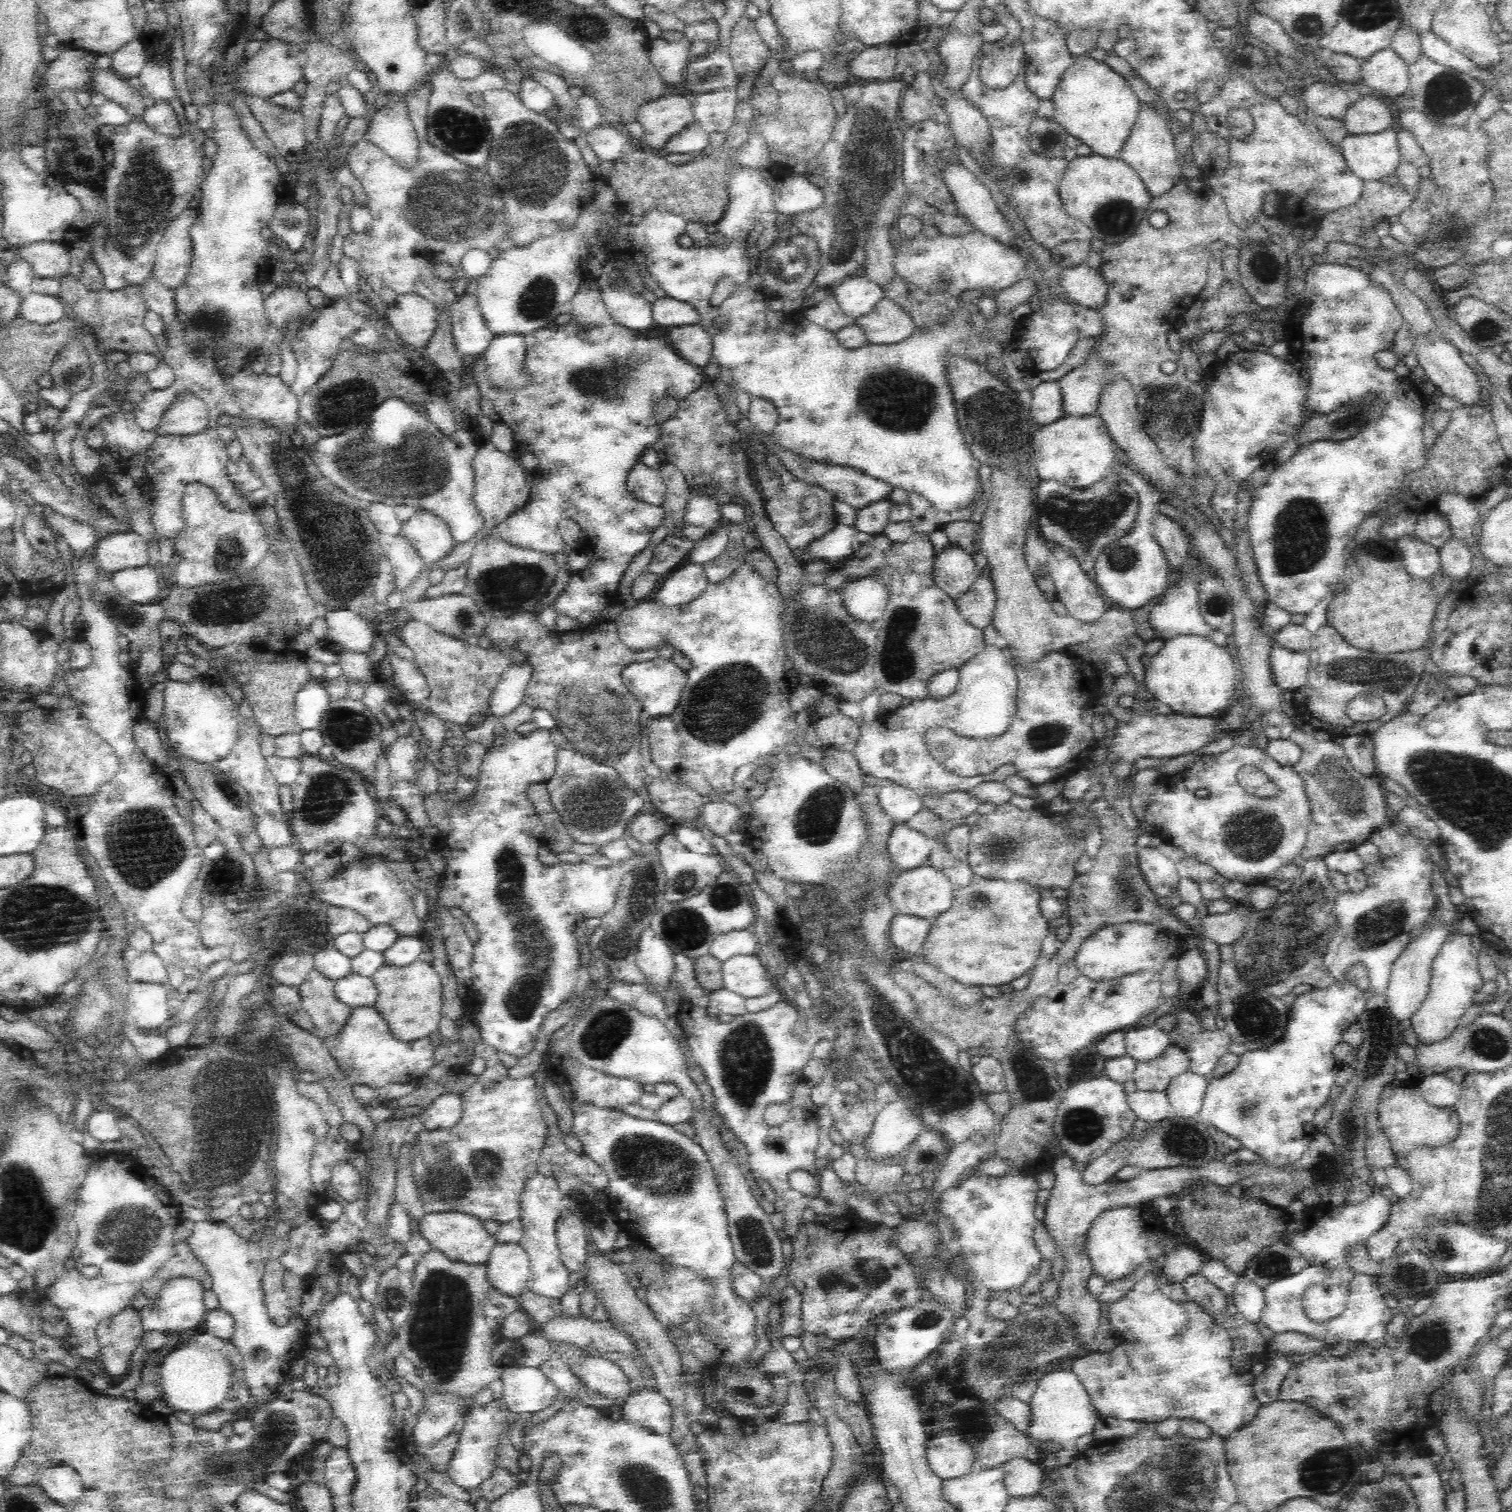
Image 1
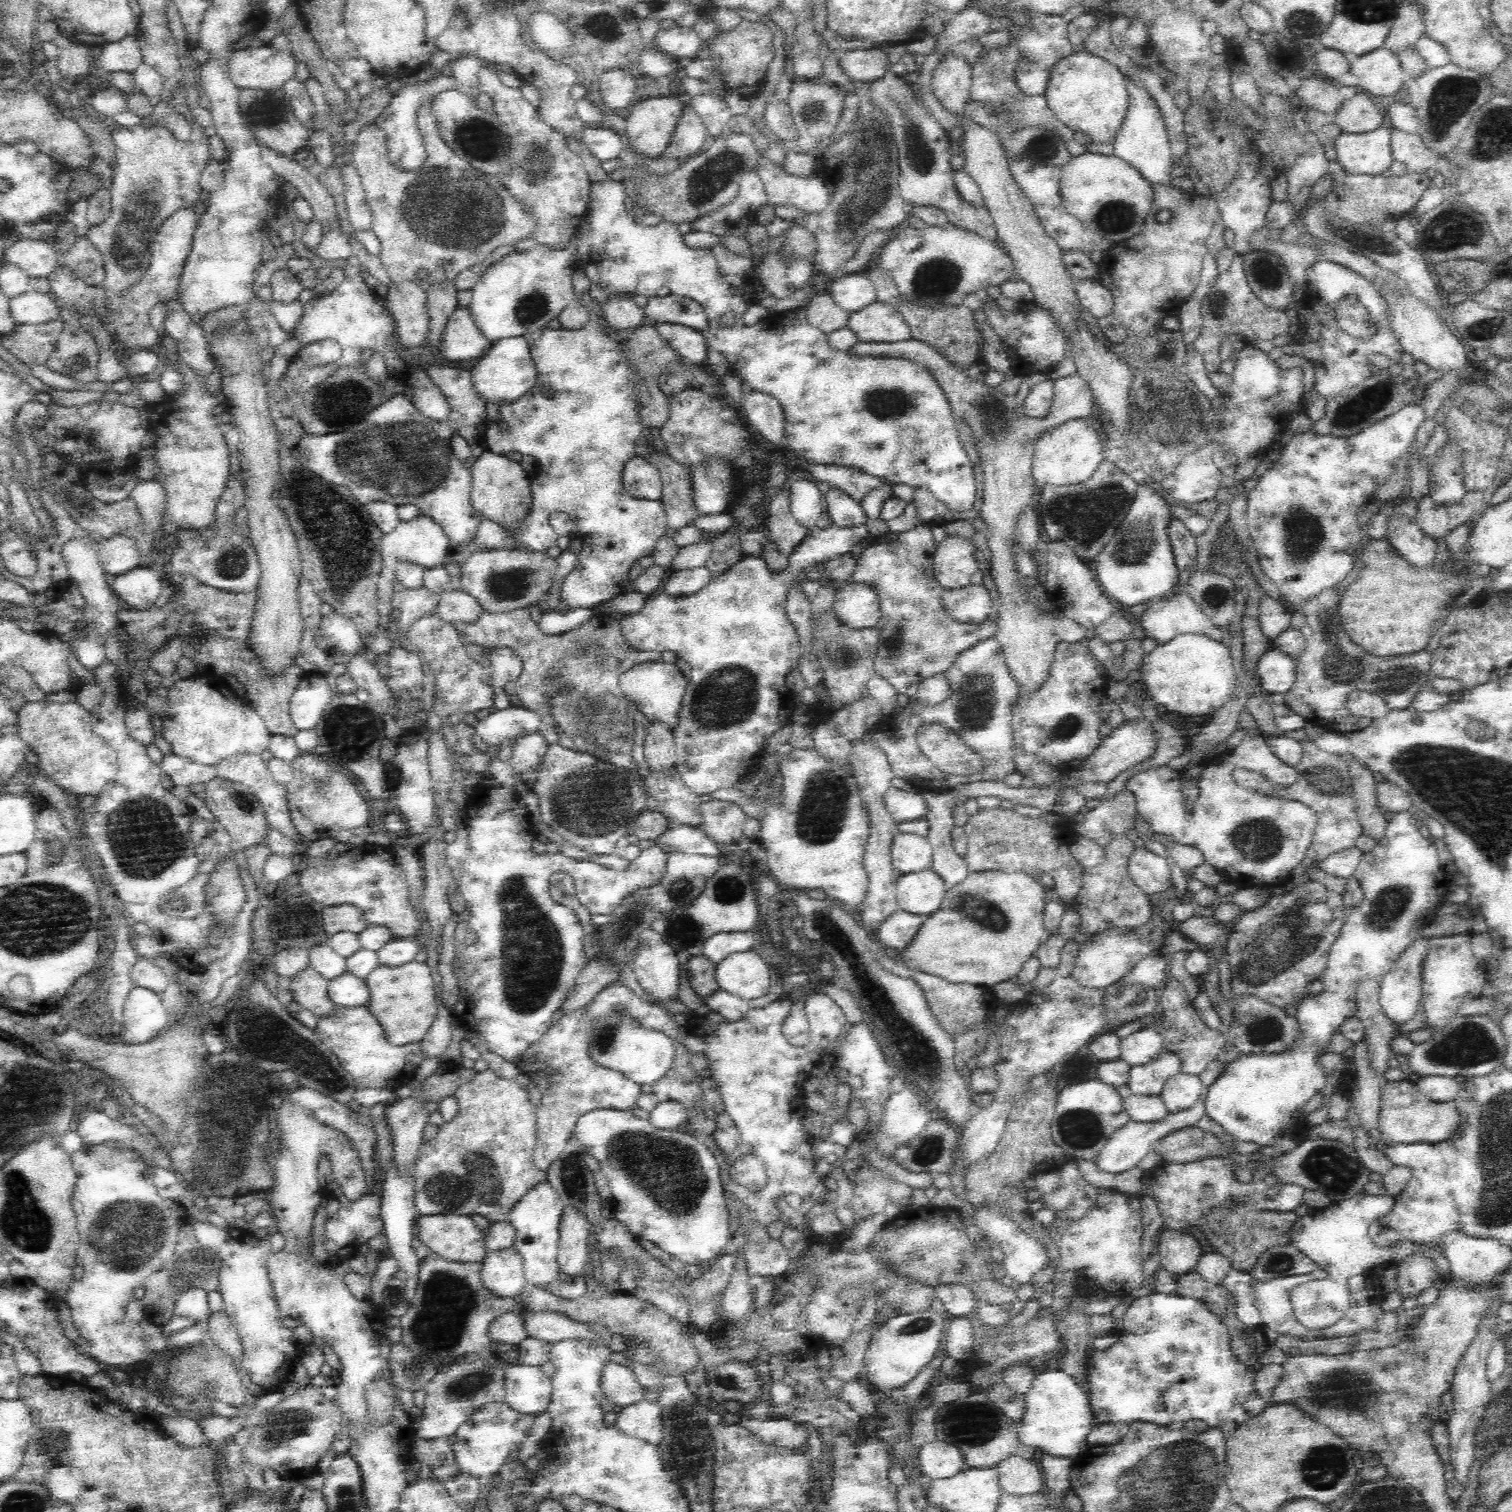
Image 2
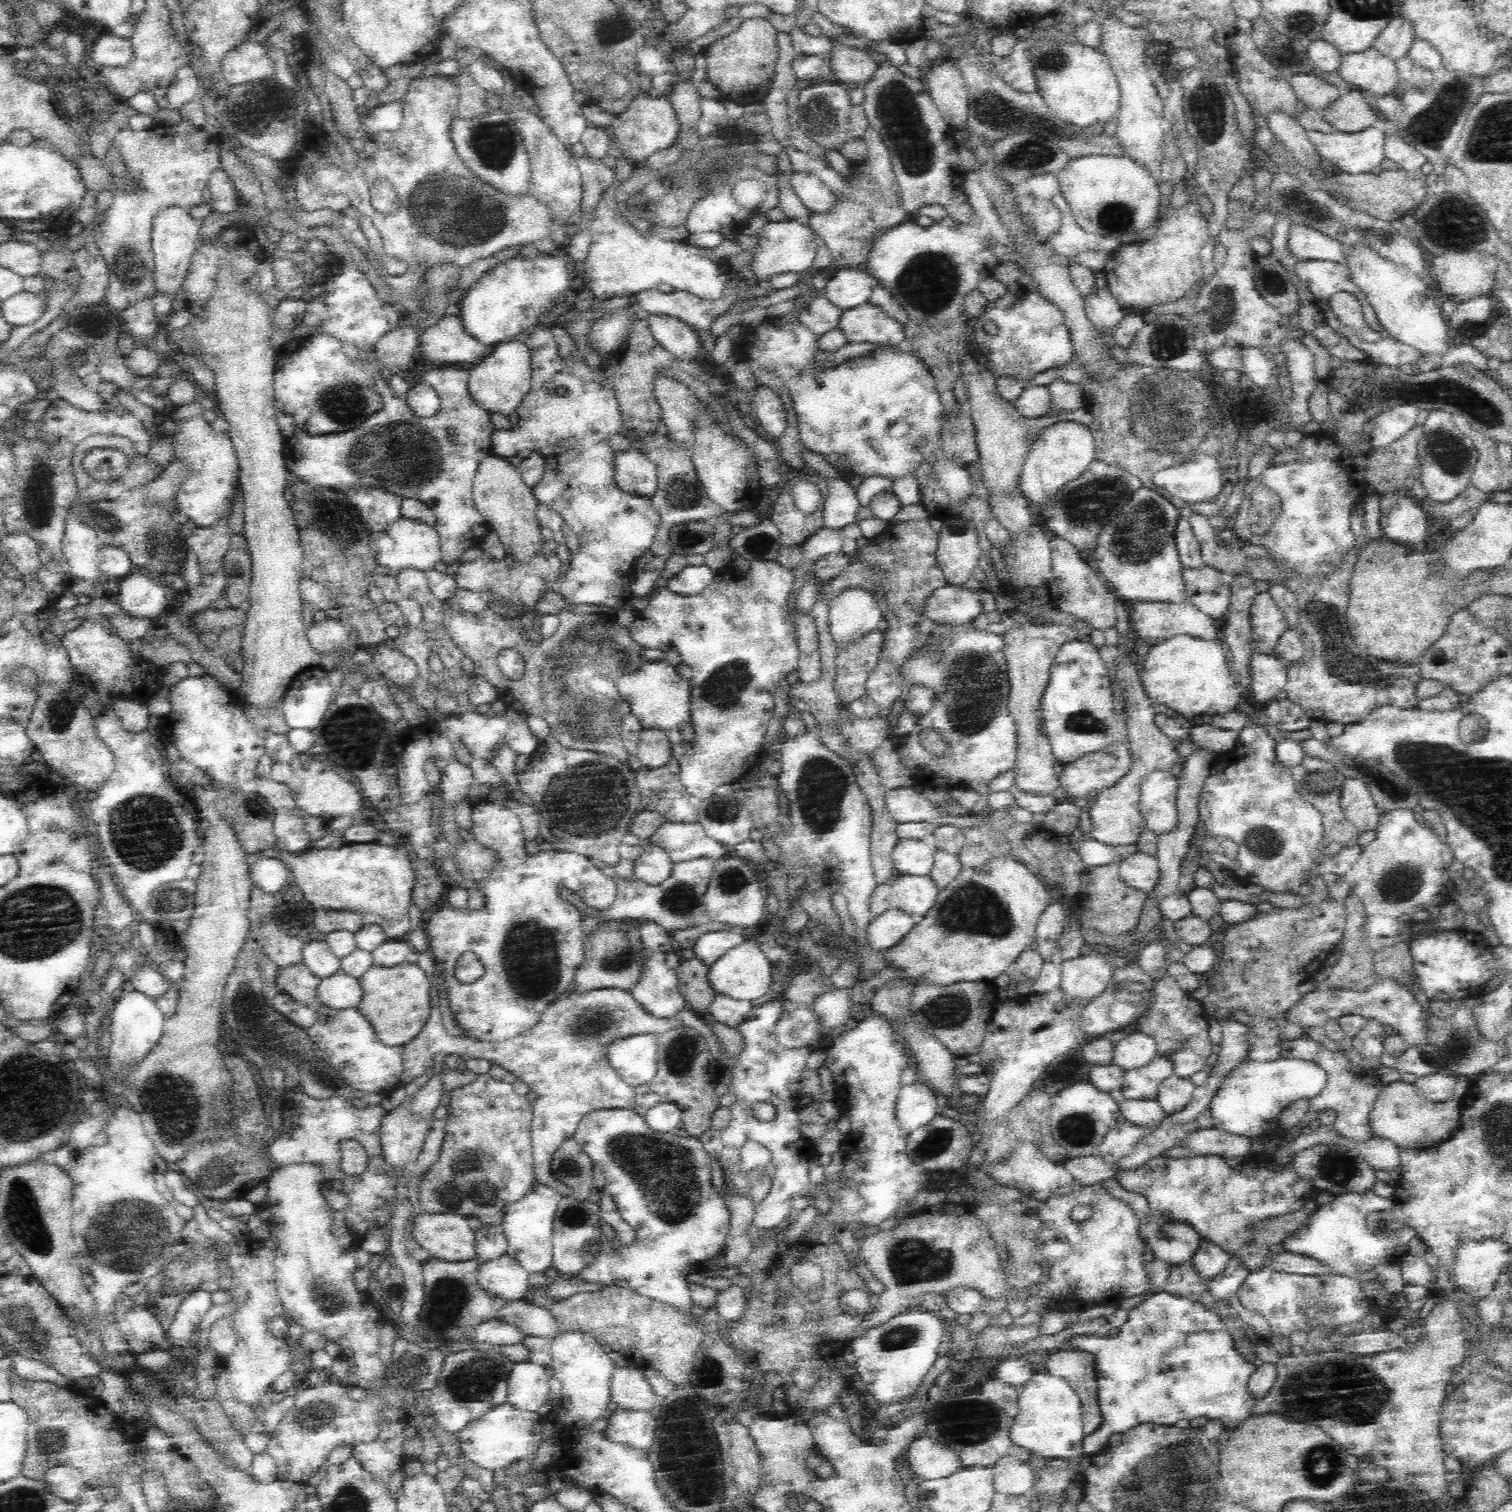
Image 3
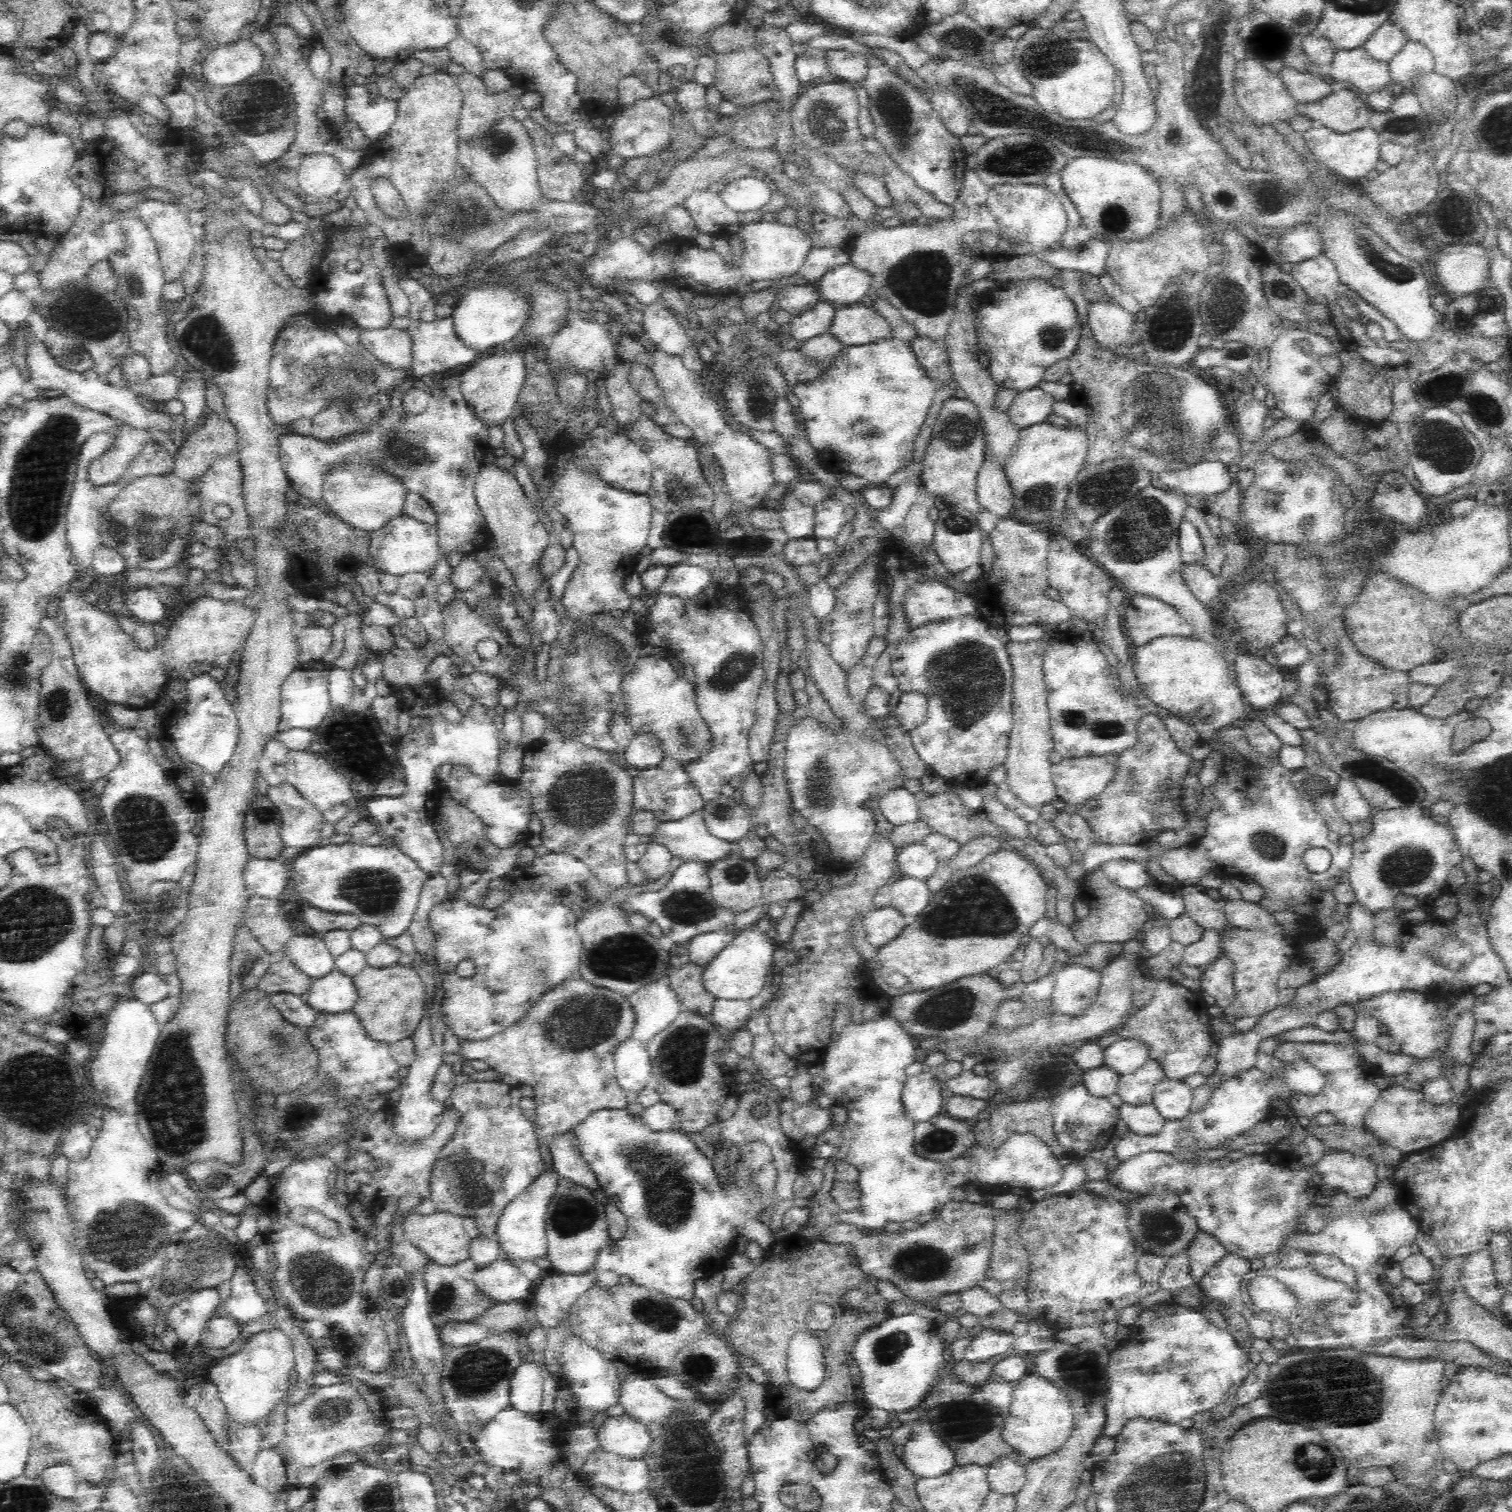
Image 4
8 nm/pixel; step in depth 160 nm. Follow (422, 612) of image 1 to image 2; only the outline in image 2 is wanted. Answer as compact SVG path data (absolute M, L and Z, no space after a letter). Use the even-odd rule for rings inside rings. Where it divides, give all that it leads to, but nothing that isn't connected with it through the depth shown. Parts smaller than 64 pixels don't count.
M446 589L441 592L435 614L446 622L476 622L484 612L481 604L462 589Z

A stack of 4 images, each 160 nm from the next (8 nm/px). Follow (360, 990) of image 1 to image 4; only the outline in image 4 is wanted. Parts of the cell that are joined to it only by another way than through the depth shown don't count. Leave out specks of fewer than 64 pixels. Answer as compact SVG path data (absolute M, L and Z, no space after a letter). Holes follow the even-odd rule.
M334 967L323 978L312 980L303 997L315 1011L338 1014L351 1010L358 993L352 978Z

